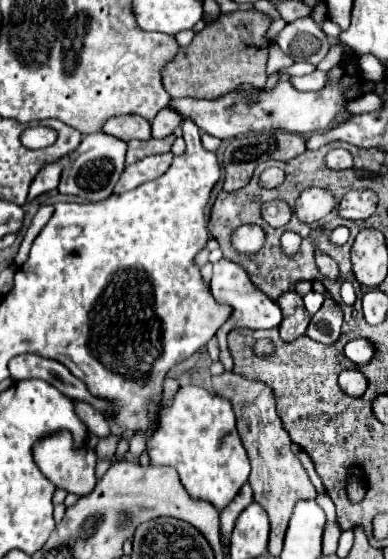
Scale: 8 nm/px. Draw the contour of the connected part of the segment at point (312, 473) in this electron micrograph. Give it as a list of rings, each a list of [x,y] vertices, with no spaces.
[[[292,443],[291,450],[295,454],[295,456],[299,459],[301,464],[303,465],[311,482],[314,484],[316,491],[318,493],[327,494],[326,489],[324,488],[324,485],[323,485],[320,477],[318,476],[318,474],[315,470],[314,464],[313,464],[311,458],[308,456],[308,454],[305,451],[303,451],[301,449],[301,447],[295,443]]]

